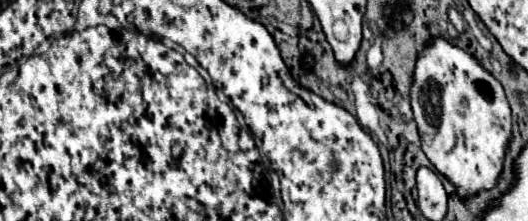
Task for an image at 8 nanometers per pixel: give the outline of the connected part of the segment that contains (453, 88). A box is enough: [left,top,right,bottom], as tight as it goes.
[411,37,511,197]

